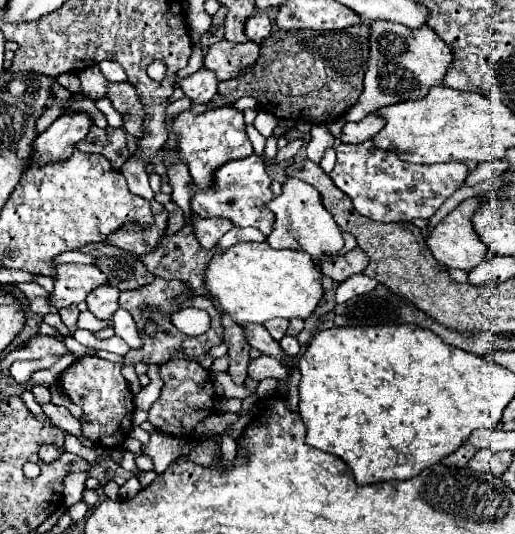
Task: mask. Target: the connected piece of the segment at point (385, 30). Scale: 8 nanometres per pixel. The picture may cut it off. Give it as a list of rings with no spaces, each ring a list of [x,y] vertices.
[[[372,20],[368,40],[370,58],[364,76],[364,92],[360,94],[358,104],[346,112],[344,118],[348,122],[360,122],[370,112],[376,112],[376,108],[426,96],[430,86],[442,84],[442,78],[452,64],[452,52],[428,24],[424,24],[424,28],[404,28],[402,24],[392,24],[388,20]]]

